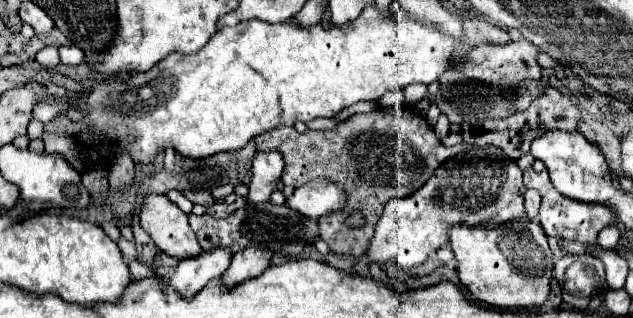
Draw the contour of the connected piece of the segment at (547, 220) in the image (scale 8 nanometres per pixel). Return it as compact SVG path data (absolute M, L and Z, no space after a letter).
M527 168L523 172L523 184L527 188L535 188L541 192L541 208L539 208L539 222L549 238L563 238L563 240L575 240L583 244L593 244L597 240L597 234L615 224L613 212L603 204L579 204L579 200L567 200L567 196L559 196L555 192L555 186L551 184L547 172L535 172L533 168Z

